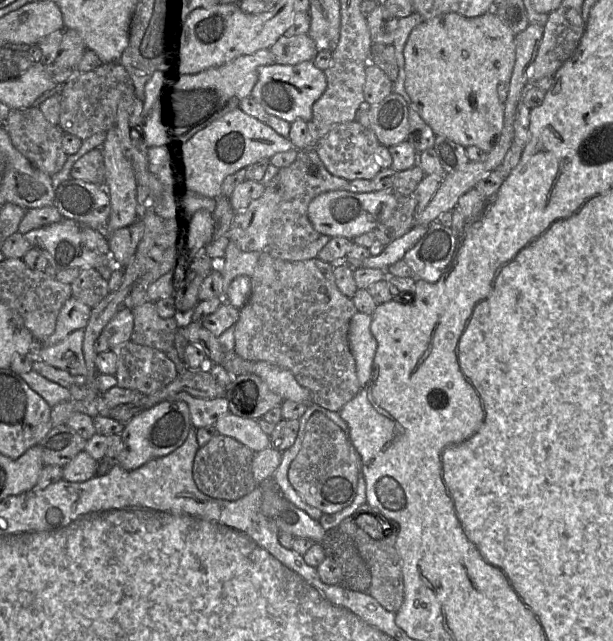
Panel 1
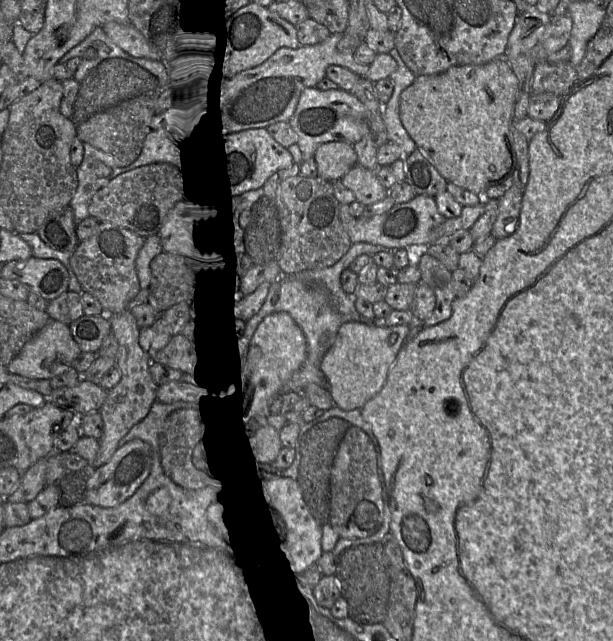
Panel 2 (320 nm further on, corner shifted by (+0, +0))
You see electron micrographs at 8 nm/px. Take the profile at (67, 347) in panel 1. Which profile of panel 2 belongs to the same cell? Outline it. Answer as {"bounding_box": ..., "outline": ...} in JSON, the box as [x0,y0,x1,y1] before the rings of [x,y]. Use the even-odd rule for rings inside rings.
{"bounding_box":[7,320,81,379],"outline":[[[50,320],[25,343],[20,352],[7,366],[10,374],[17,374],[32,379],[51,379],[71,367],[72,362],[81,354],[73,339],[69,326],[56,320]]]}

